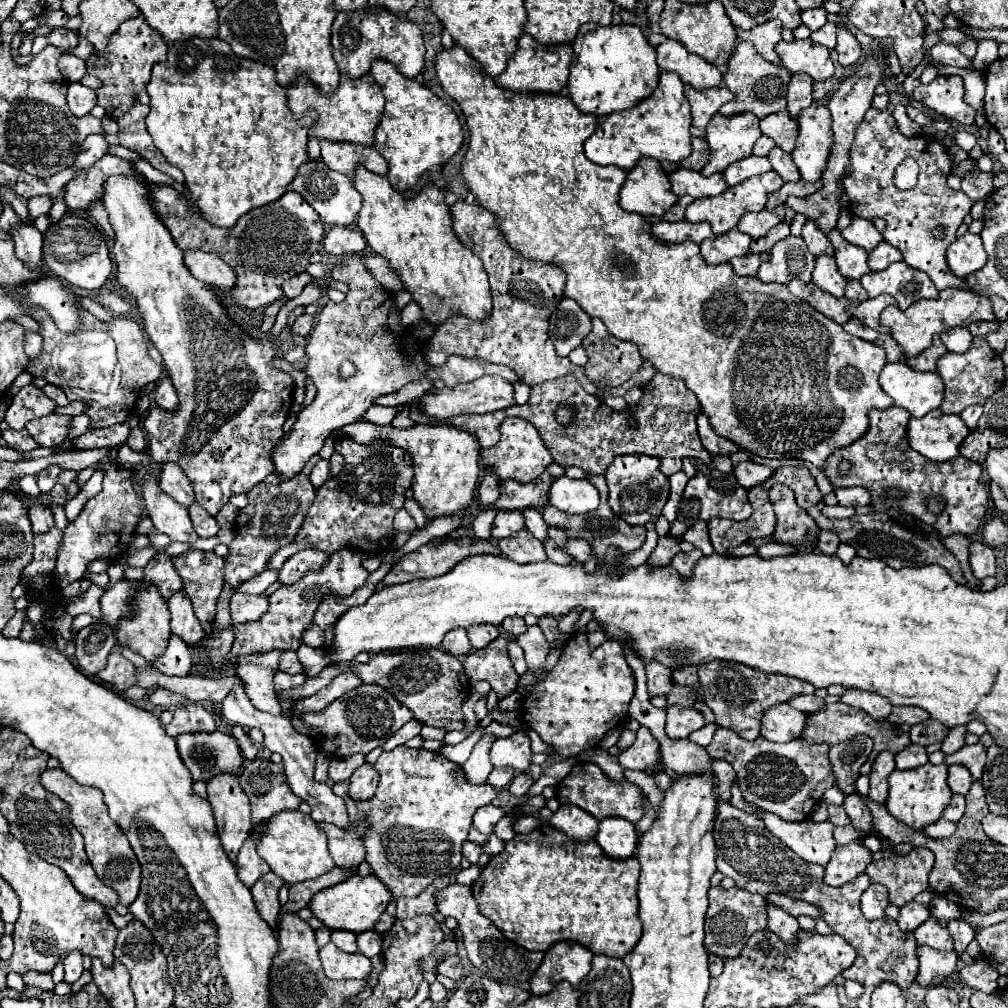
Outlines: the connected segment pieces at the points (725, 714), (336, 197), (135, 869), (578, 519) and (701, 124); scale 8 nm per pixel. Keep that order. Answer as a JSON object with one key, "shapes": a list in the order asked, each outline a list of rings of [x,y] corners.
{"shapes":[[[[710,662],[698,668],[700,686],[704,686],[704,702],[716,714],[716,724],[734,730],[744,740],[756,740],[760,736],[760,724],[764,710],[784,704],[796,694],[814,694],[814,686],[808,682],[800,682],[796,678],[788,678],[782,674],[762,674],[754,668],[736,662]]],[[[310,160],[304,166],[300,166],[298,176],[290,186],[298,194],[302,194],[302,198],[316,210],[316,214],[319,214],[321,221],[330,225],[347,226],[353,223],[362,207],[362,197],[356,192],[354,184],[348,182],[344,174],[330,170],[322,160],[318,162]]],[[[62,768],[46,770],[40,780],[52,794],[56,794],[60,800],[64,800],[68,804],[70,822],[84,836],[86,854],[88,854],[88,860],[90,860],[92,868],[96,870],[96,876],[106,886],[110,886],[112,890],[116,890],[120,894],[120,902],[124,906],[130,906],[136,900],[138,890],[140,890],[140,862],[138,862],[128,838],[124,836],[124,832],[108,816],[108,808],[102,800],[100,790],[96,790],[94,786],[80,786]]],[[[590,473],[586,474],[588,480],[592,482],[592,484],[598,488],[598,492],[600,492],[600,506],[598,506],[596,510],[592,510],[592,514],[570,516],[570,514],[562,514],[560,510],[556,510],[554,506],[548,504],[548,506],[544,508],[544,512],[542,512],[544,520],[546,520],[550,526],[554,526],[554,528],[564,530],[566,536],[570,536],[570,538],[582,538],[582,540],[586,540],[586,542],[596,550],[598,564],[604,562],[604,554],[606,554],[606,550],[608,550],[610,546],[618,546],[618,548],[622,548],[624,552],[634,552],[634,550],[638,550],[638,548],[644,544],[644,540],[646,540],[646,528],[644,528],[644,526],[630,526],[630,524],[626,524],[624,520],[620,520],[616,514],[612,514],[612,510],[610,510],[610,506],[608,506],[608,502],[606,502],[606,498],[608,498],[608,486],[606,486],[604,476],[592,476]]],[[[686,86],[684,90],[690,108],[692,108],[692,126],[690,134],[704,138],[706,136],[706,124],[710,118],[718,112],[718,108],[726,102],[732,100],[732,92],[726,90],[724,86],[720,88],[708,88],[708,90],[692,90],[692,86]]]]}

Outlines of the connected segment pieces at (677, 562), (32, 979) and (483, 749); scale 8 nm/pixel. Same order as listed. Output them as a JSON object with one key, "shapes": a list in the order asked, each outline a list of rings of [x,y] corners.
{"shapes":[[[[694,548],[694,550],[688,552],[688,554],[678,552],[678,554],[672,558],[672,566],[674,566],[684,578],[688,578],[688,576],[692,574],[694,564],[696,564],[700,558],[702,558],[702,550],[700,550],[700,548]]],[[[26,972],[24,976],[24,982],[28,986],[38,986],[42,990],[52,990],[54,988],[54,982],[52,982],[52,974],[44,974],[44,972]]],[[[484,734],[478,742],[476,742],[476,746],[474,746],[474,750],[472,750],[472,754],[470,754],[470,758],[464,762],[464,772],[466,772],[466,778],[472,782],[472,784],[486,784],[486,780],[488,780],[488,774],[492,772],[492,762],[490,762],[490,758],[488,758],[488,750],[490,750],[490,746],[492,746],[492,742],[496,740],[496,736],[494,734]]]]}

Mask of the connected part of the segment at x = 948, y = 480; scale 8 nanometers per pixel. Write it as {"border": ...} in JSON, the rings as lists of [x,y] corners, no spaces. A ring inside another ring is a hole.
{"border":[[[890,406],[884,410],[872,408],[872,410],[868,410],[868,418],[870,418],[868,432],[862,438],[858,438],[856,442],[852,442],[850,446],[836,450],[828,458],[822,472],[830,480],[832,488],[862,486],[870,492],[870,506],[876,512],[886,512],[888,508],[898,508],[898,510],[922,520],[924,524],[934,526],[942,536],[952,536],[952,534],[974,536],[976,532],[980,532],[984,518],[986,518],[988,500],[990,500],[988,490],[980,482],[982,466],[964,456],[956,456],[946,462],[932,462],[932,460],[924,458],[920,452],[912,450],[908,446],[908,438],[906,438],[906,426],[908,426],[910,414],[904,408],[898,408],[898,406]],[[842,460],[852,462],[852,470],[844,478],[838,476],[838,464]],[[886,486],[904,488],[908,494],[902,500],[890,500],[890,498],[884,500],[878,496],[878,488],[886,488]],[[930,492],[950,494],[950,508],[946,508],[946,514],[934,516],[928,512],[926,498],[930,496]]]}

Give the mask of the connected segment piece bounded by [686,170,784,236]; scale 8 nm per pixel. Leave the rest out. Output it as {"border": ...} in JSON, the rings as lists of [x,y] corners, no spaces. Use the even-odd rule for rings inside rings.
{"border":[[[772,170],[772,172],[766,172],[766,174],[760,174],[760,176],[754,176],[754,178],[748,178],[732,188],[728,188],[726,192],[718,194],[718,196],[712,196],[712,198],[698,198],[694,200],[688,208],[686,208],[686,220],[688,222],[708,222],[712,226],[712,232],[718,236],[718,234],[724,234],[732,228],[736,228],[738,220],[742,218],[742,214],[746,212],[760,212],[768,200],[768,196],[776,190],[780,190],[780,186],[784,184],[784,180]]]}

